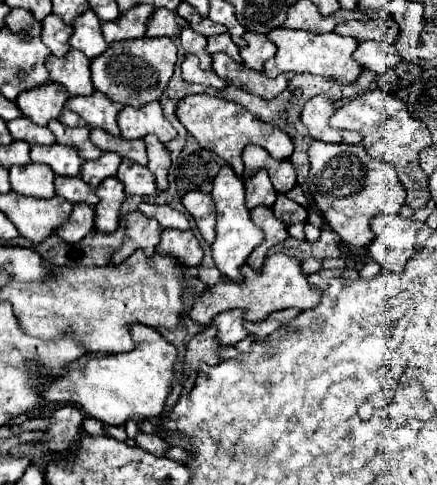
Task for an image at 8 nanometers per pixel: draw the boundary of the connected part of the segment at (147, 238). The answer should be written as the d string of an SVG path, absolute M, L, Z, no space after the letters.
M131 212L125 216L125 220L127 220L125 242L123 242L123 248L119 252L115 252L115 256L111 258L113 266L123 264L135 250L143 250L145 254L153 256L155 246L159 242L161 226L153 218L147 218L141 212Z

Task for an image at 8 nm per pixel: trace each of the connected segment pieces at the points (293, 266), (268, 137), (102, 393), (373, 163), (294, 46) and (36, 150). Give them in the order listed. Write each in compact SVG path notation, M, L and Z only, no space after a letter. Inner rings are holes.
M283 252L271 254L259 272L255 272L249 264L243 264L243 276L245 278L241 284L239 282L219 282L213 288L209 288L201 298L195 300L191 318L195 322L199 322L201 326L209 326L217 314L233 310L233 308L243 308L245 320L257 322L257 320L269 318L277 310L285 310L285 308L297 308L301 312L311 310L321 300L321 290L309 286L307 274L303 272L301 262Z
M195 94L195 96L185 96L179 102L177 108L177 118L181 120L181 124L187 128L187 132L199 142L201 148L205 150L213 150L219 158L223 158L237 176L243 174L243 162L241 162L241 152L247 144L259 144L261 148L265 148L271 156L275 156L277 160L285 160L291 156L293 152L293 140L279 128L255 118L249 110L245 110L241 104L237 102L229 102L229 100L221 100L215 96L207 96L207 94Z
M141 324L131 328L131 336L135 336L135 350L109 356L91 354L89 360L79 360L79 364L73 364L71 372L63 376L63 380L55 380L55 384L43 392L43 398L51 402L79 404L89 416L115 426L125 426L127 420L161 418L175 378L177 348L157 330Z
M313 142L309 148L309 186L315 204L327 216L327 222L351 246L365 246L373 240L371 220L383 214L399 214L405 204L405 188L397 180L397 172L391 164L367 158L363 144L327 144Z
M275 28L267 34L271 42L277 46L277 54L267 60L263 74L275 78L283 72L309 72L319 76L331 76L339 82L353 82L363 72L361 64L353 60L353 52L357 48L357 40L351 36L331 34L313 34L307 30L289 30L289 28Z
M65 144L31 146L31 162L51 166L57 176L77 176L83 166L83 160L79 158L77 150L73 146L65 146ZM65 172L75 172L75 174L65 174Z

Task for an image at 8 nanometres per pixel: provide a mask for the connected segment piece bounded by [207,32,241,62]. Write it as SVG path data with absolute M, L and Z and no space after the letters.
M225 32L225 34L219 34L219 36L209 36L207 38L207 52L209 54L215 54L215 52L225 52L227 56L231 56L235 62L241 62L241 56L239 56L239 46L233 44L231 36Z

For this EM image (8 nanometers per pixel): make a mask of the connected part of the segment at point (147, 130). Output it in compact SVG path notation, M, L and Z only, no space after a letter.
M157 100L151 104L143 104L139 108L125 106L119 114L119 128L121 136L125 136L127 140L155 134L165 144L177 136L175 128L163 116L161 104Z

